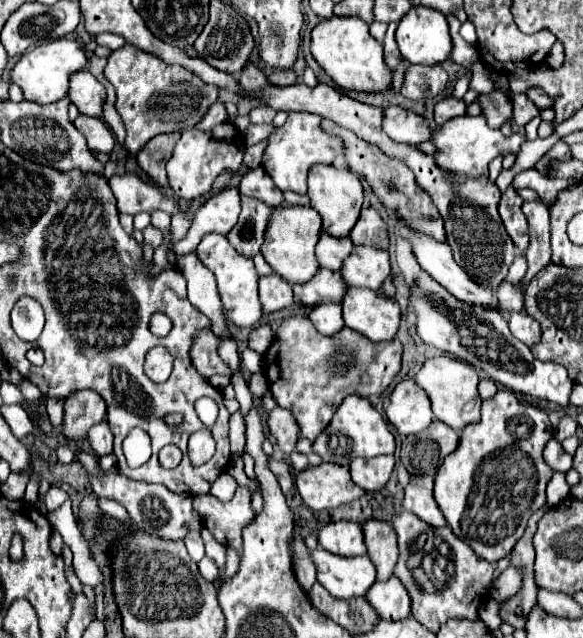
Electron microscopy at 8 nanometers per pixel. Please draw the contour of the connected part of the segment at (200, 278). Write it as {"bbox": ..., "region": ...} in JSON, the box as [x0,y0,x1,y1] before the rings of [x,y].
{"bbox":[177,253,233,339],"region":[[[195,253],[181,255],[177,259],[177,267],[183,273],[183,277],[187,279],[187,293],[189,293],[191,305],[197,307],[201,313],[205,313],[211,323],[223,321],[223,327],[211,327],[211,331],[217,337],[231,337],[233,339],[229,325],[225,321],[225,311],[221,309],[221,297],[217,293],[213,273],[209,269],[205,269],[205,265],[201,265],[201,261],[197,259]]]}

